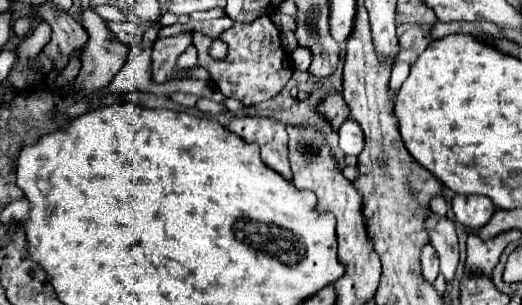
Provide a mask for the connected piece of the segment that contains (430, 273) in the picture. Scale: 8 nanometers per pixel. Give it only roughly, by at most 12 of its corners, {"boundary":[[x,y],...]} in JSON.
{"boundary":[[433,246],[421,252],[421,274],[431,284],[439,276]]}

